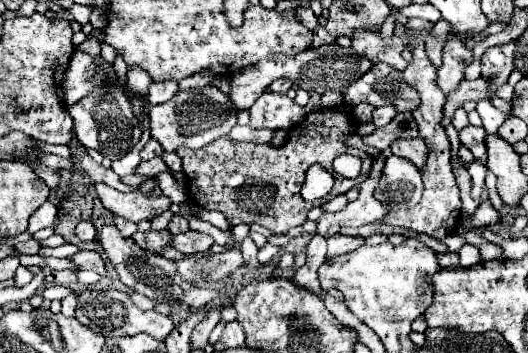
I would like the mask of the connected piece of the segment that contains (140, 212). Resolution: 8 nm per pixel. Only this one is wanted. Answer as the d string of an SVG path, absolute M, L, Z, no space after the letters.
M147 180L139 190L131 194L113 190L107 184L95 184L95 190L103 208L109 210L113 216L121 216L129 222L139 222L139 220L151 220L171 206L171 200L167 196L159 196L159 198L147 196L147 192L151 192L153 186L155 180Z

